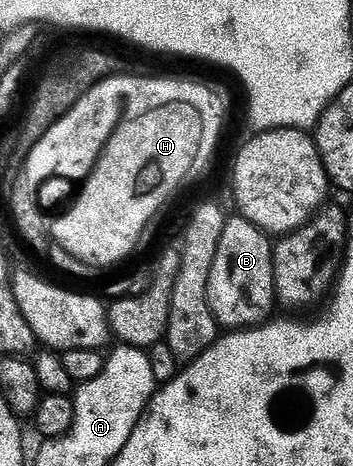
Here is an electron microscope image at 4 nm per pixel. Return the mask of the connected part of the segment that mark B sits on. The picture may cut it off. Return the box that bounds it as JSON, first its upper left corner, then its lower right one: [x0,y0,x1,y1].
[209,218,277,333]

